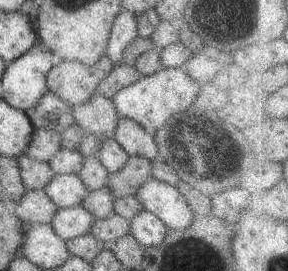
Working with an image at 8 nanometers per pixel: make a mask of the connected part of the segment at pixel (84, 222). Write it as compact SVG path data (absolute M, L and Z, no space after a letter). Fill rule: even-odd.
M79 204L57 208L50 219L49 225L57 236L68 240L87 233L94 221L94 217Z

